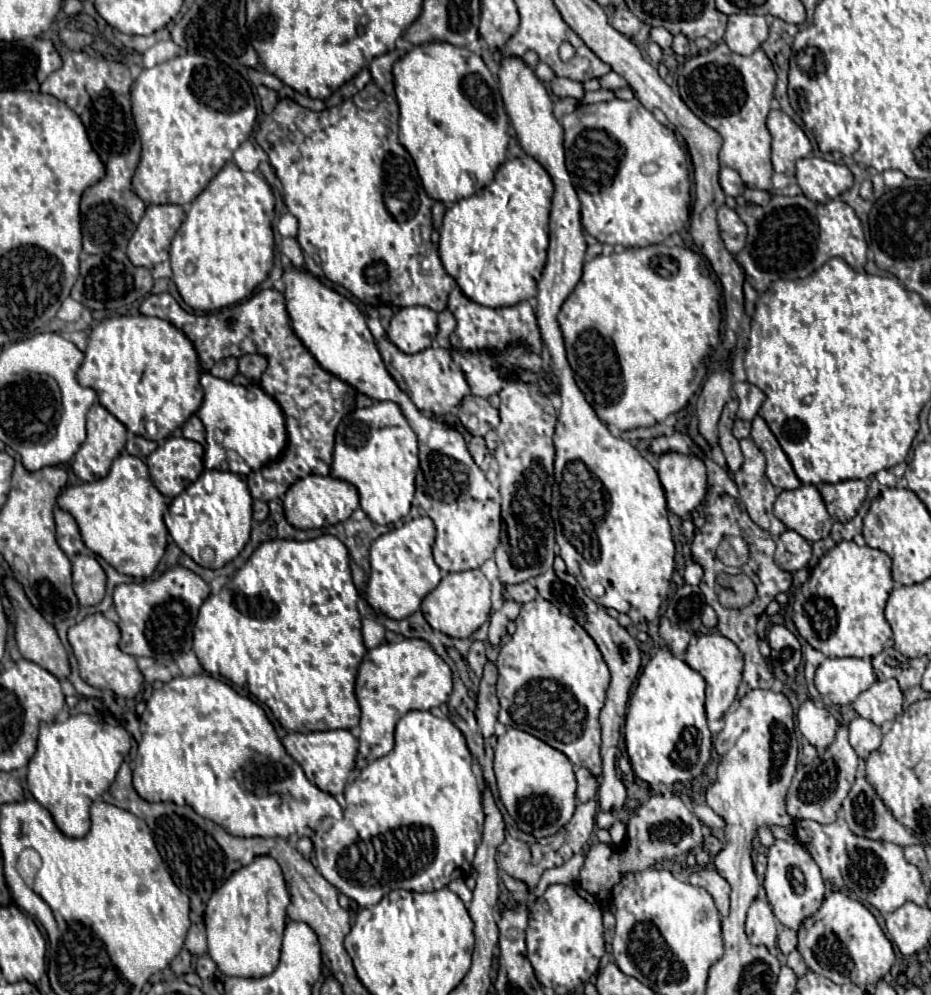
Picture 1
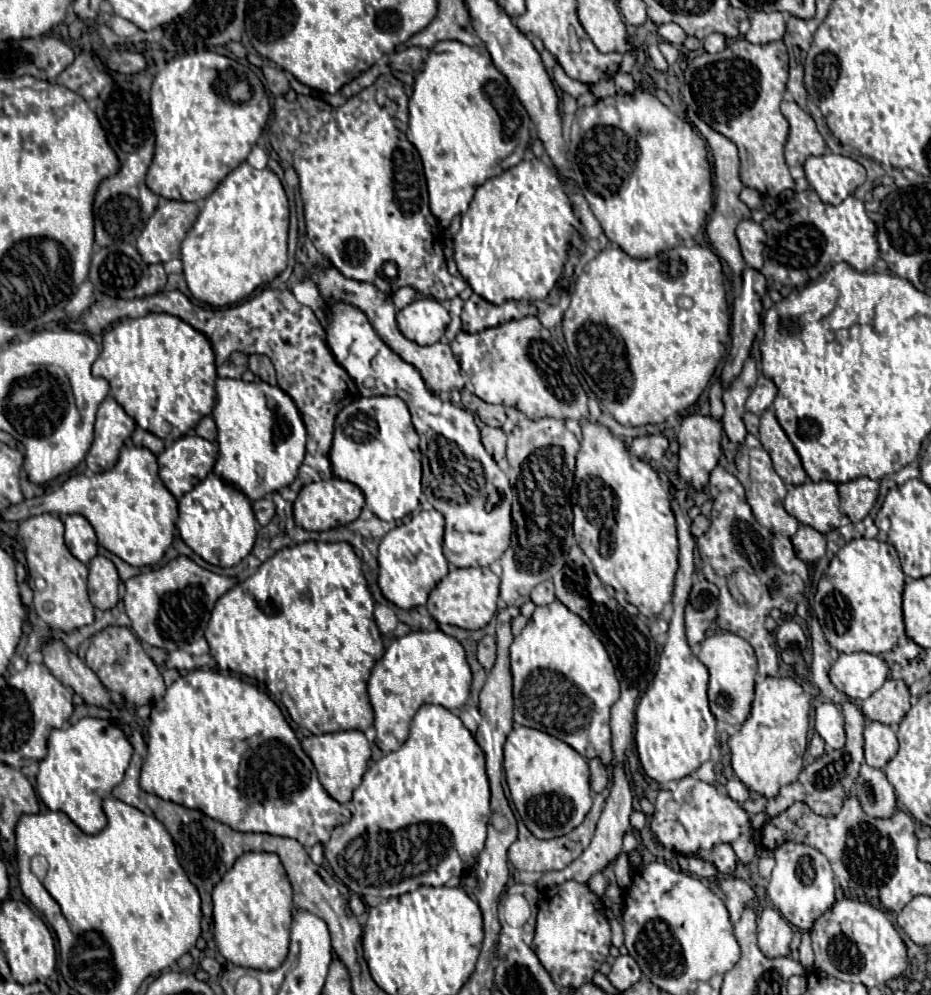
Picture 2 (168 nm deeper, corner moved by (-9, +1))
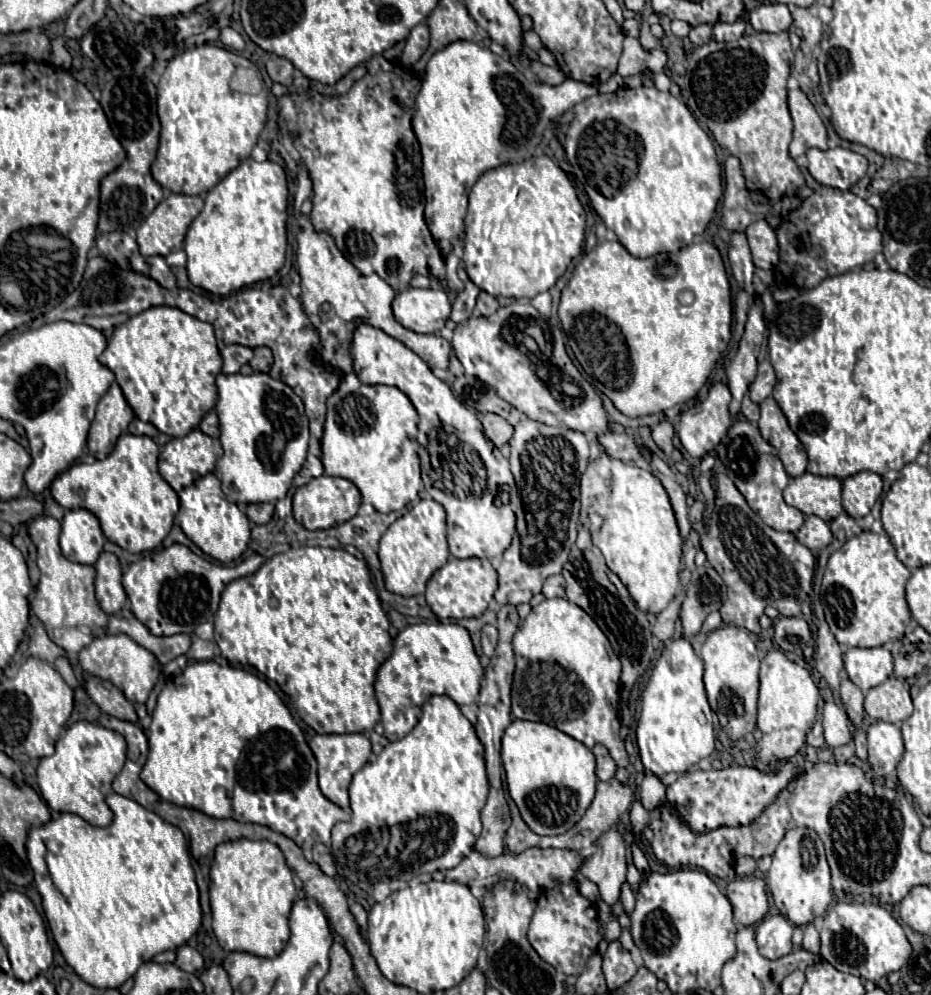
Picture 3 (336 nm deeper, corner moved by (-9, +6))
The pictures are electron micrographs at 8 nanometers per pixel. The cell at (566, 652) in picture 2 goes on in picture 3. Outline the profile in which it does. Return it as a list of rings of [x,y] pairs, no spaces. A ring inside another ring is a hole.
[[[545,599],[527,615],[513,637],[513,651],[515,651],[515,679],[513,679],[513,715],[525,721],[539,721],[559,731],[567,733],[569,737],[581,741],[587,749],[601,743],[609,749],[609,755],[619,767],[627,767],[627,751],[623,739],[619,735],[619,675],[621,665],[615,657],[611,643],[607,641],[605,633],[591,621],[591,617],[579,609],[575,603],[567,599]]]

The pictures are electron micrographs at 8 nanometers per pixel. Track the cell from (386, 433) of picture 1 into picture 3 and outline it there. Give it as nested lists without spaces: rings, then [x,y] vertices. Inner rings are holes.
[[[347,373],[327,401],[327,421],[321,439],[325,473],[353,481],[363,501],[381,513],[403,509],[417,499],[423,485],[417,455],[417,421],[413,403],[397,387],[363,385],[355,373]]]

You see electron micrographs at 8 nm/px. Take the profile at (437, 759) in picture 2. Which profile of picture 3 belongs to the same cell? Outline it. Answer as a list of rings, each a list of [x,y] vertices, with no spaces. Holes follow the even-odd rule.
[[[433,695],[423,703],[421,711],[423,715],[409,735],[401,741],[389,743],[381,755],[355,773],[349,787],[353,817],[335,825],[331,833],[331,853],[335,861],[349,867],[359,881],[369,879],[369,883],[391,883],[395,873],[397,881],[411,881],[423,873],[453,869],[473,851],[481,833],[479,813],[489,793],[483,745],[477,739],[473,725],[461,715],[459,707],[449,697]]]

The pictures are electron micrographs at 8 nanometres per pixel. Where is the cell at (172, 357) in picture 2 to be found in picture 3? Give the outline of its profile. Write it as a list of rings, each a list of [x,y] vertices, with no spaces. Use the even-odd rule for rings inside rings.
[[[151,307],[115,327],[113,337],[109,339],[109,345],[101,353],[99,361],[115,373],[115,379],[135,415],[141,421],[153,423],[161,433],[171,437],[185,437],[191,429],[197,429],[203,415],[215,407],[215,377],[221,373],[223,361],[217,349],[213,327],[177,307]]]

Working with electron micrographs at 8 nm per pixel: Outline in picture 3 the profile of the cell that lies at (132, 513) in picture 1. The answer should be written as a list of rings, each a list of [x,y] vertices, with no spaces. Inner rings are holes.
[[[129,433],[121,435],[115,445],[115,451],[107,459],[95,461],[91,465],[89,463],[75,463],[65,473],[61,473],[51,485],[51,497],[65,509],[83,509],[85,507],[87,511],[91,511],[99,519],[103,535],[109,541],[117,543],[121,549],[135,553],[135,555],[145,553],[145,551],[153,551],[169,535],[169,531],[173,527],[173,519],[179,511],[179,497],[171,489],[171,485],[167,485],[163,481],[163,477],[159,475],[157,457],[159,457],[159,449],[153,443],[153,439],[135,437]]]

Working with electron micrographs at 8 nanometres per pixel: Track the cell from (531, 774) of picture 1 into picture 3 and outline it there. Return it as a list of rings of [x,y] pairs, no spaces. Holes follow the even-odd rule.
[[[515,719],[503,733],[501,759],[509,795],[517,803],[523,821],[537,835],[567,833],[595,797],[597,777],[593,753],[555,727]]]

